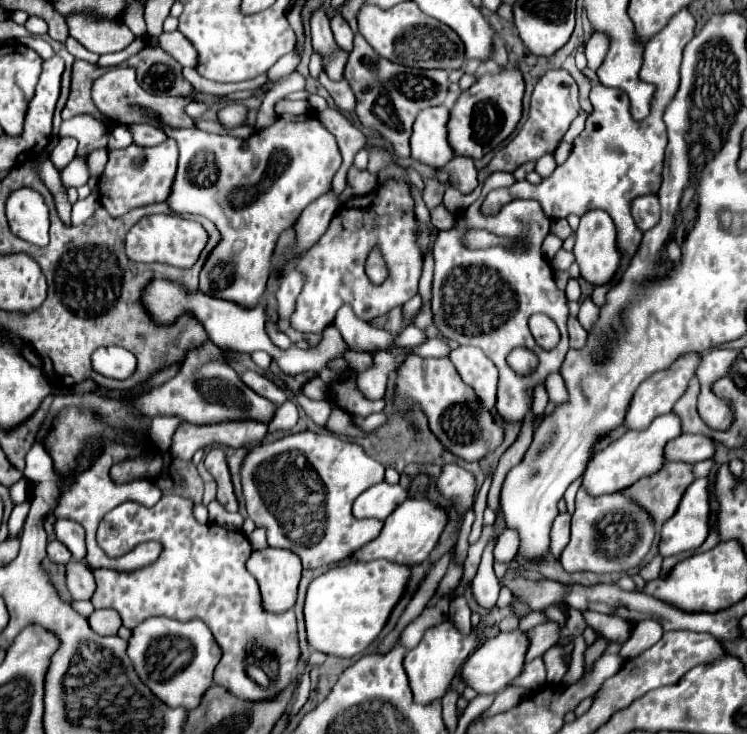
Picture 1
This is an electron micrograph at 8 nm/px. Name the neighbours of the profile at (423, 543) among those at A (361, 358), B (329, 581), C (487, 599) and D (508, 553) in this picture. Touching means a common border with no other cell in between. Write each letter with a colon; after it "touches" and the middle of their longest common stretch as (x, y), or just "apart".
A: apart
B: touches (381, 558)
C: apart
D: apart

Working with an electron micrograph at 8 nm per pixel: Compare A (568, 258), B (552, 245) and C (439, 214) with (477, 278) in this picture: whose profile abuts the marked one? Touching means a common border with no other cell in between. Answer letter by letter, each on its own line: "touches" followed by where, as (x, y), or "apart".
A: touches (551, 266)
B: touches (541, 248)
C: touches (451, 226)

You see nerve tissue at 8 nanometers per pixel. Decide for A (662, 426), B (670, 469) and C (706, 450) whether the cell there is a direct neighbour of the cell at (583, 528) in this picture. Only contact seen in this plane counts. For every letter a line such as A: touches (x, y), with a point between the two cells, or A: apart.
A: touches (599, 494)
B: touches (642, 508)
C: apart

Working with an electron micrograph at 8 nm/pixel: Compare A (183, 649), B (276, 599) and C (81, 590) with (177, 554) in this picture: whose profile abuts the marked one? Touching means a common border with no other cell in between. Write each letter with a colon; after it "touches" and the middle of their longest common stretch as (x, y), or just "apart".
A: touches (187, 620)
B: touches (259, 589)
C: touches (95, 583)

